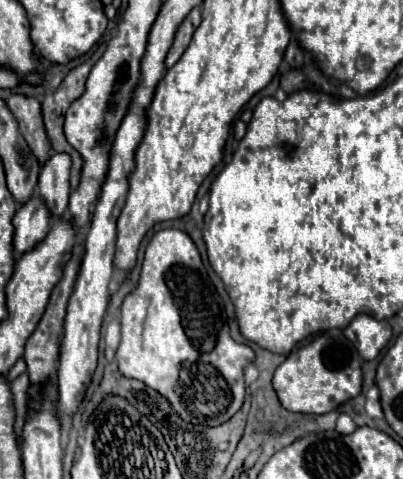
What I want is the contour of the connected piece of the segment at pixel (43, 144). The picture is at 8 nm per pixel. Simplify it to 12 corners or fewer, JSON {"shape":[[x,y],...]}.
{"shape":[[36,98],[6,100],[30,150],[44,164],[50,144]]}

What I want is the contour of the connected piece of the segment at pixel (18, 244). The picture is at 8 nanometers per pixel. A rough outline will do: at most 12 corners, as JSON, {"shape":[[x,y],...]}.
{"shape":[[34,196],[14,216],[14,250],[34,250],[50,230],[50,210]]}

